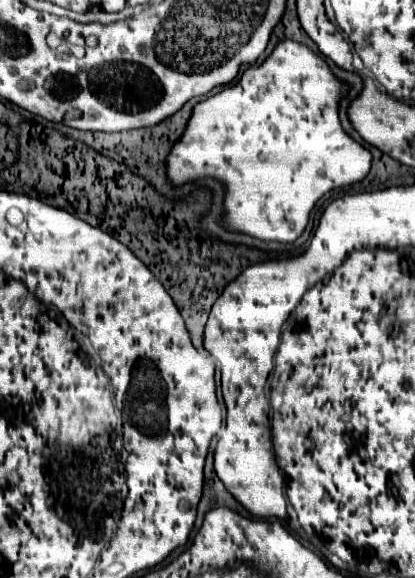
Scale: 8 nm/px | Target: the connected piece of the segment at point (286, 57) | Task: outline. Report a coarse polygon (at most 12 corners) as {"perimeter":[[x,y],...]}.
{"perimeter":[[278,41],[194,105],[172,187],[224,185],[222,227],[294,243],[370,173],[328,63]]}

